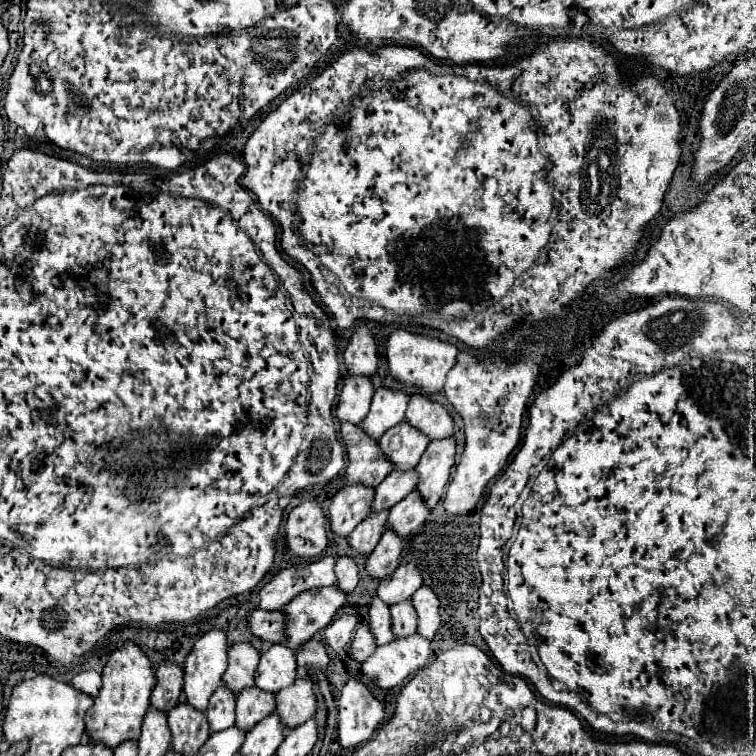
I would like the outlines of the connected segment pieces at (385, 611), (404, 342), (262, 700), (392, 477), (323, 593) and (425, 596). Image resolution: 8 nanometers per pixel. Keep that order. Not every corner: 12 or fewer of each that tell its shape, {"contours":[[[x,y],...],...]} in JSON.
{"contours":[[[377,596],[369,606],[369,630],[377,646],[393,642],[389,606]],[[399,328],[389,336],[391,378],[433,396],[457,348]],[[243,690],[237,698],[235,726],[249,732],[273,714],[273,694]],[[391,472],[377,486],[371,512],[395,506],[417,486],[417,472]],[[337,586],[307,590],[285,606],[289,648],[325,628],[343,606]],[[429,586],[413,598],[417,634],[433,638],[441,616]]]}

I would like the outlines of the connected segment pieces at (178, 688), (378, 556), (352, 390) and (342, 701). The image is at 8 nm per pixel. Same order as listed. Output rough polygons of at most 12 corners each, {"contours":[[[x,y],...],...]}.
{"contours":[[[157,668],[151,706],[167,712],[181,702],[183,668]],[[385,530],[365,562],[367,574],[387,578],[399,566],[401,538]],[[345,378],[339,422],[361,424],[369,412],[369,378]],[[351,678],[337,700],[339,746],[367,742],[383,702]]]}

